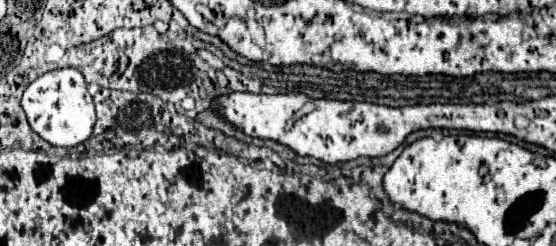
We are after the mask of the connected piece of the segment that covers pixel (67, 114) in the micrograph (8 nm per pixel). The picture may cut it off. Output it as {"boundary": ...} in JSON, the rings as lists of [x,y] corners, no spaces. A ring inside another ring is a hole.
{"boundary":[[[54,69],[30,83],[22,95],[22,107],[30,127],[54,147],[74,147],[92,135],[96,111],[86,81],[78,69]]]}

